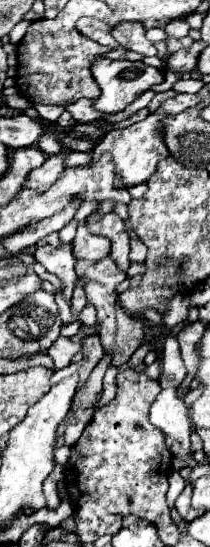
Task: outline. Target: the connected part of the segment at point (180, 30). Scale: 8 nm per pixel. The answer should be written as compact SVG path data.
M186 16L184 18L178 18L178 20L172 20L168 26L166 26L166 34L168 36L176 36L176 38L182 38L190 32L190 26L186 22Z

